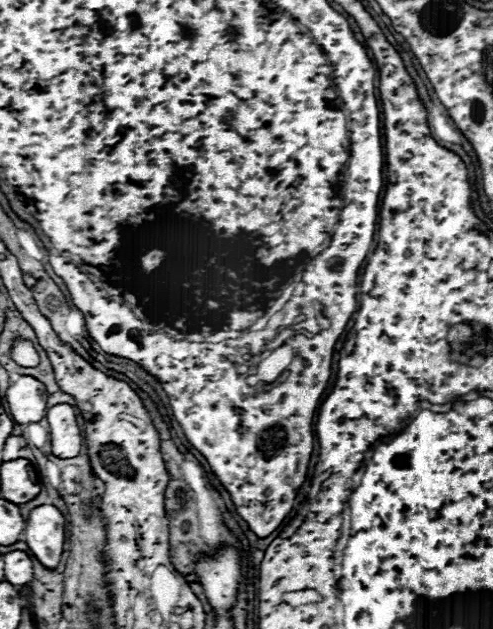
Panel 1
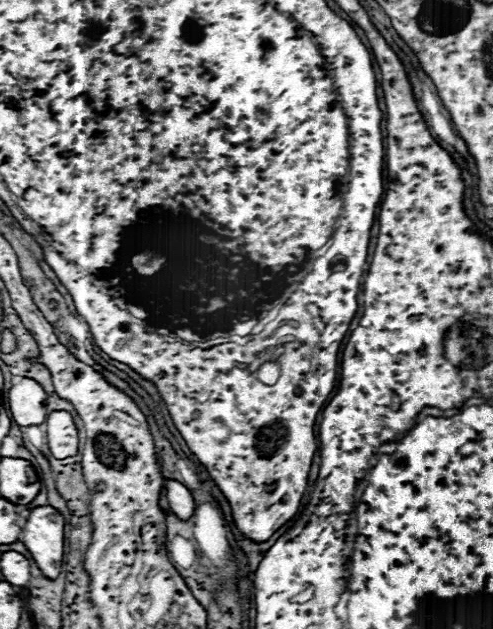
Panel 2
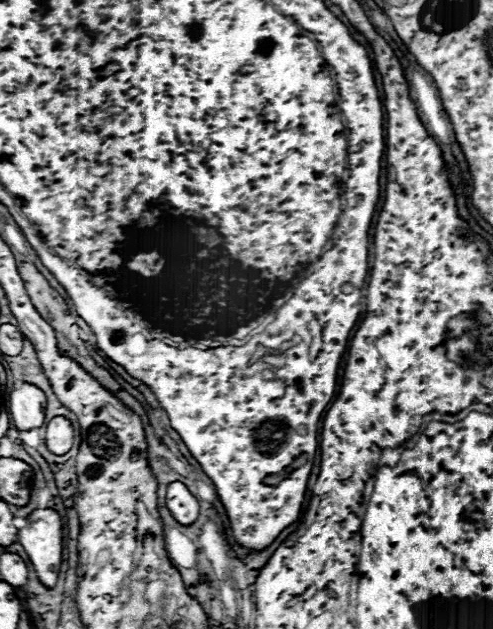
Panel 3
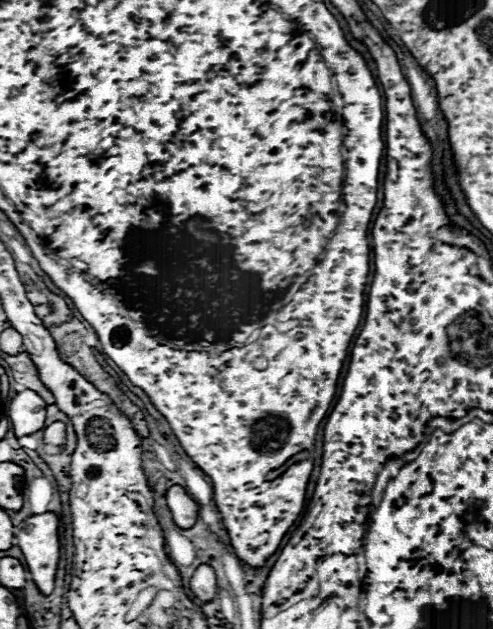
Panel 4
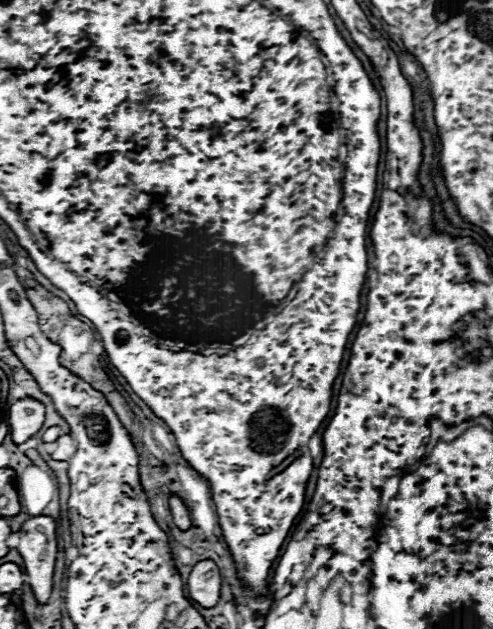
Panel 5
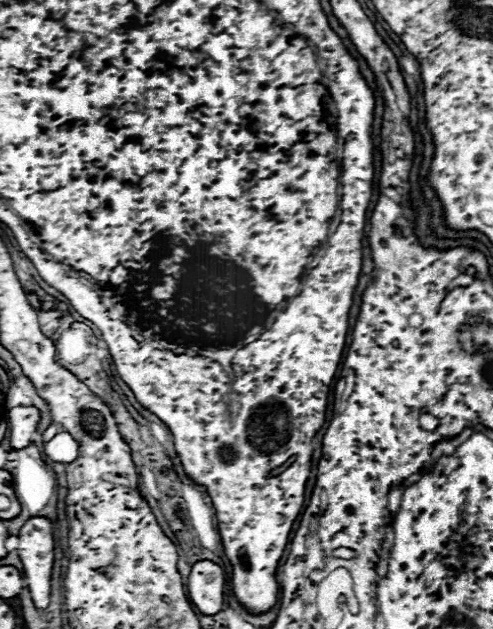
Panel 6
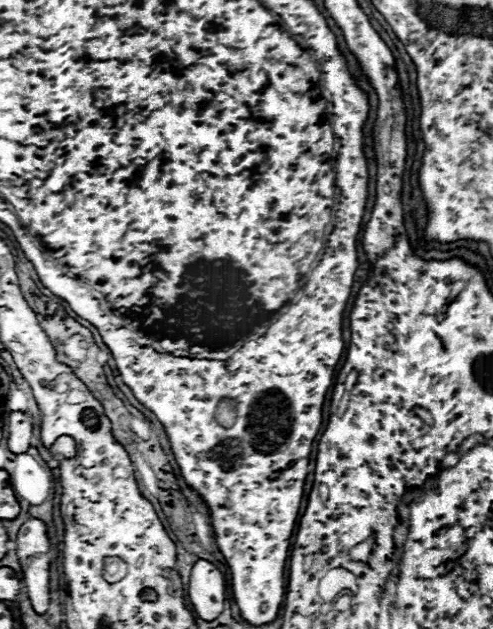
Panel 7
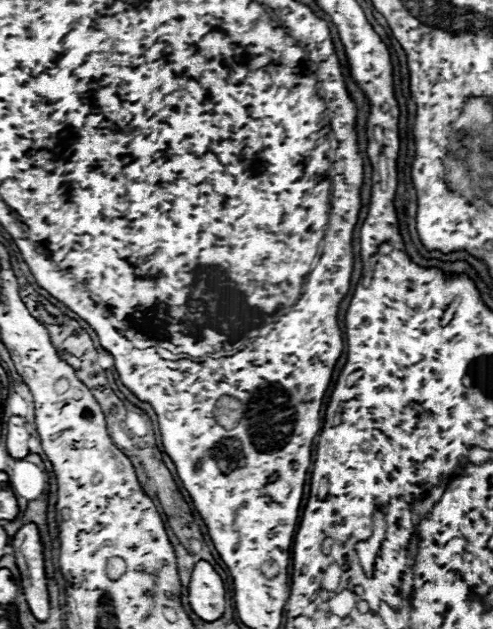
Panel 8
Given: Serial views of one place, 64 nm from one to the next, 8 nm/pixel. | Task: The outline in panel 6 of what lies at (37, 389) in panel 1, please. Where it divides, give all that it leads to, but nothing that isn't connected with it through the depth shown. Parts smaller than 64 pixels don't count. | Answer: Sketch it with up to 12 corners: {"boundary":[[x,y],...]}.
{"boundary":[[34,406],[8,412],[10,444],[20,450],[32,442],[40,422]]}

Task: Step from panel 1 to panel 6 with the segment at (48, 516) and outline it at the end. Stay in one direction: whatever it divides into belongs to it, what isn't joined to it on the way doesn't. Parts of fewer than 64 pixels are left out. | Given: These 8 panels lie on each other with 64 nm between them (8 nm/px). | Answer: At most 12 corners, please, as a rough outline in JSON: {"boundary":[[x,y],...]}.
{"boundary":[[52,522],[20,528],[18,556],[36,608],[50,602]]}

